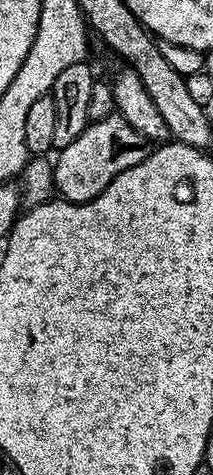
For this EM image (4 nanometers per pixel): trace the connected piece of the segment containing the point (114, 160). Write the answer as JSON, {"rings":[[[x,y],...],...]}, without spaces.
{"rings":[[[118,113],[110,114],[104,119],[96,118],[88,122],[81,137],[62,148],[58,152],[59,160],[54,160],[53,187],[68,203],[88,203],[90,199],[96,199],[118,175],[145,161],[145,157],[153,150],[149,140],[137,133],[129,121],[125,121]]]}

